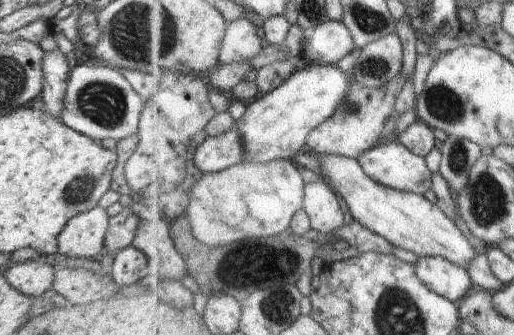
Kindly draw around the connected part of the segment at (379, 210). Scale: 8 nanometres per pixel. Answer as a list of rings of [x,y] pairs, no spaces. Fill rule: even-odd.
[[[313,150],[311,152],[321,161],[321,177],[327,177],[326,181],[345,199],[354,219],[387,237],[395,246],[410,250],[420,258],[447,257],[468,269],[471,261],[479,256],[478,249],[470,243],[466,233],[438,203],[432,203],[422,194],[380,183],[364,169],[359,158],[326,152],[321,154]]]

